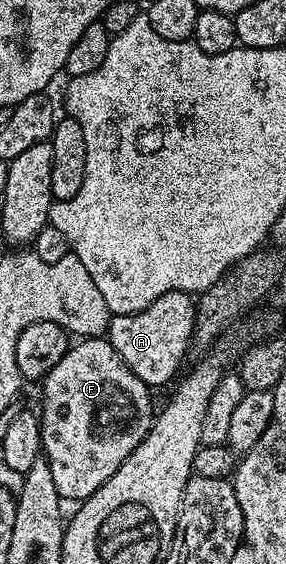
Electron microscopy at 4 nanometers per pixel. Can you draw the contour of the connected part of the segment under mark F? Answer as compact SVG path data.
M107 338L78 339L69 347L67 354L55 362L40 388L41 451L44 460L51 466L55 490L65 502L86 500L99 490L99 486L103 486L103 482L107 482L107 478L111 478L111 474L115 474L115 470L119 470L135 446L147 438L155 419L155 407L149 397L151 389L125 365Z

